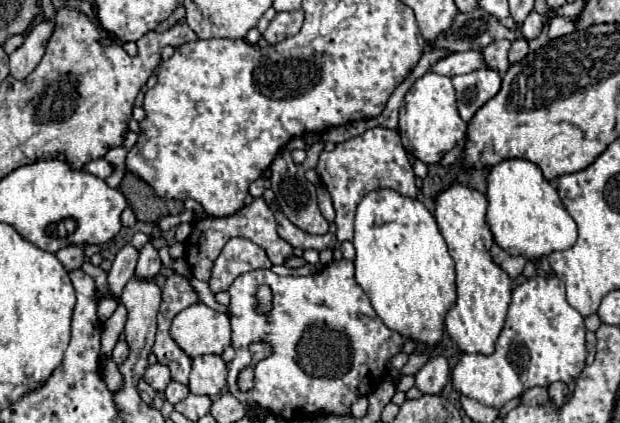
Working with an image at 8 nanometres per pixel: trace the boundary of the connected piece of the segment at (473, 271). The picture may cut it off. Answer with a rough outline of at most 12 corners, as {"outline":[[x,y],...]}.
{"outline":[[453,182],[435,220],[455,260],[445,326],[491,354],[511,278],[489,254],[487,198]]}

